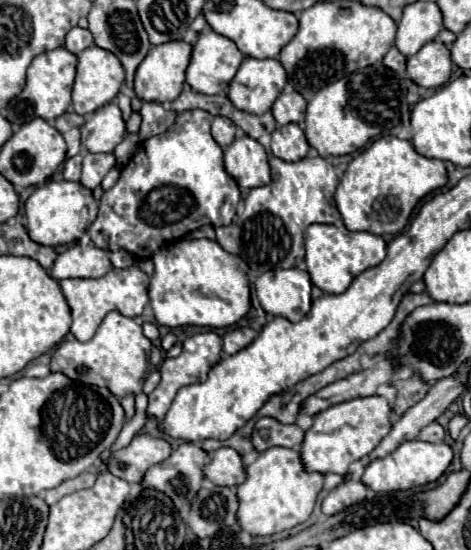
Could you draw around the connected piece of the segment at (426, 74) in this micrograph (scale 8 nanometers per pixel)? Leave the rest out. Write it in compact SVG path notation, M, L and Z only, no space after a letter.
M432 40L408 58L406 78L422 88L440 88L450 80L450 72L452 60L448 48L442 42Z

